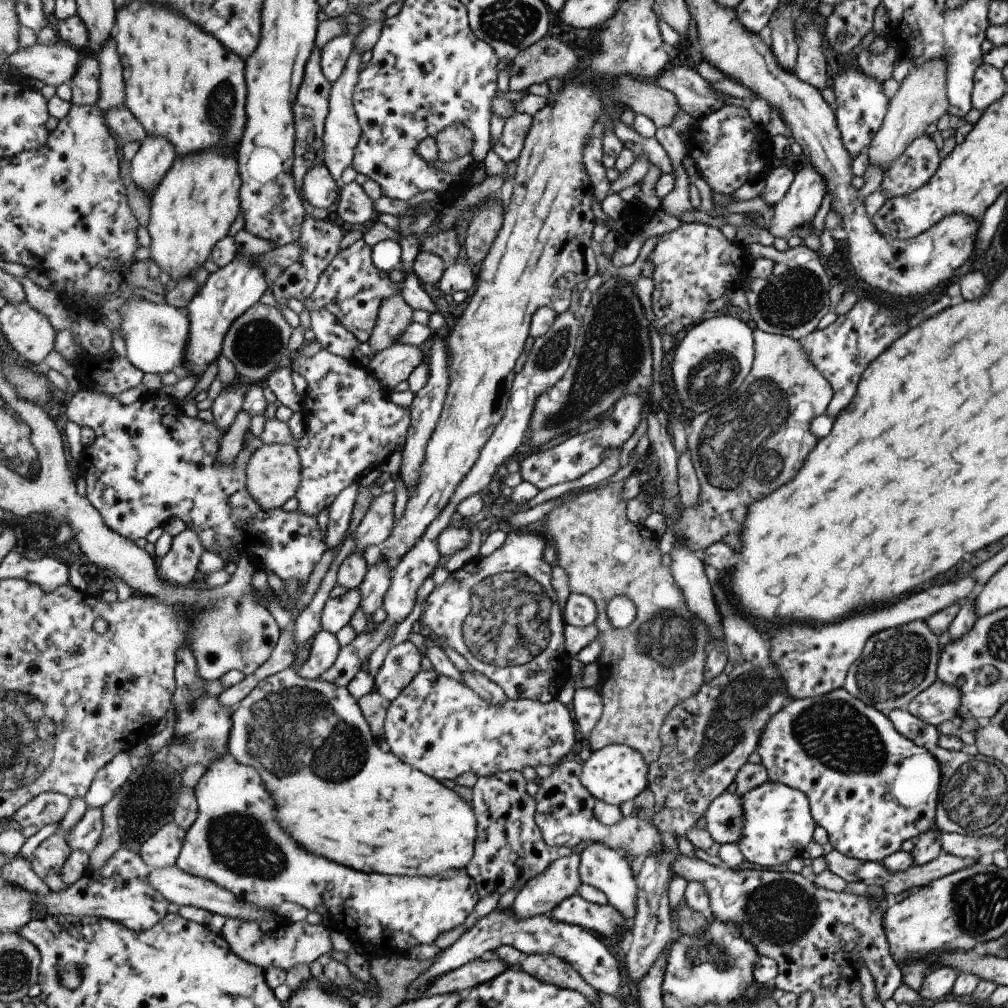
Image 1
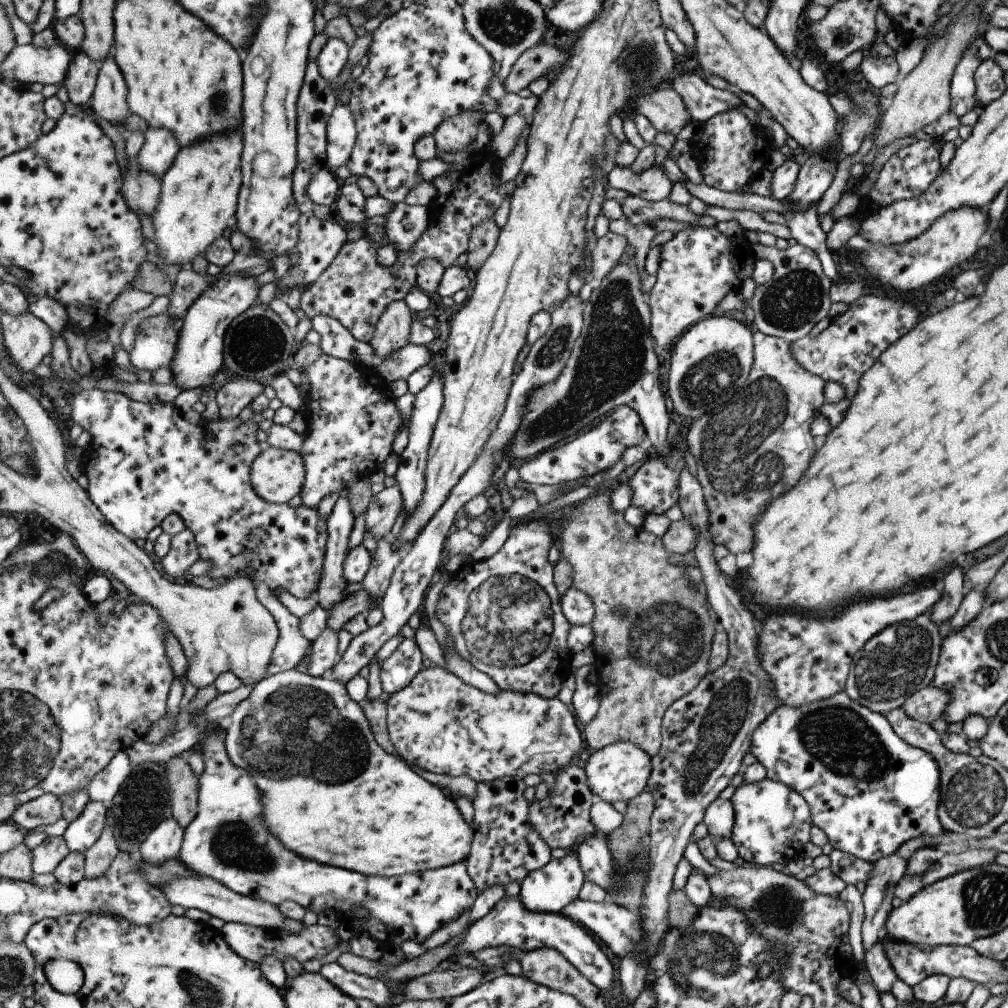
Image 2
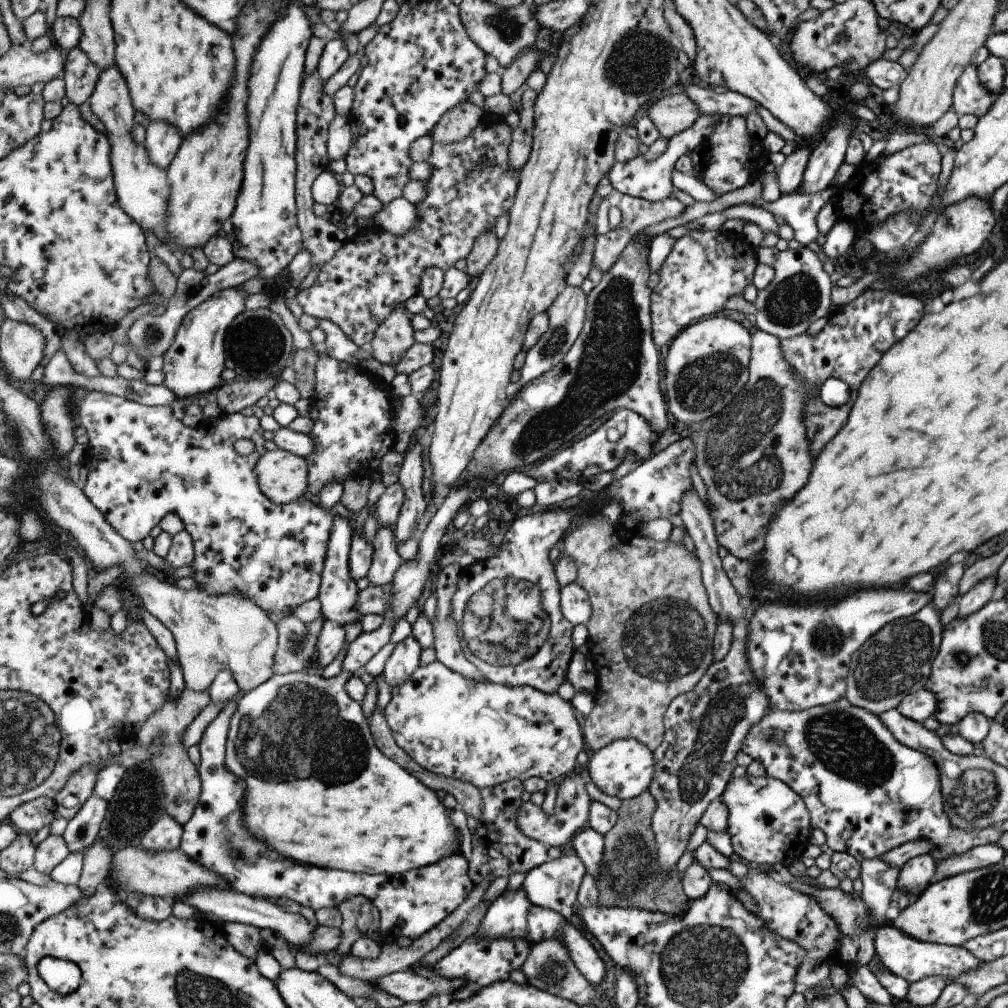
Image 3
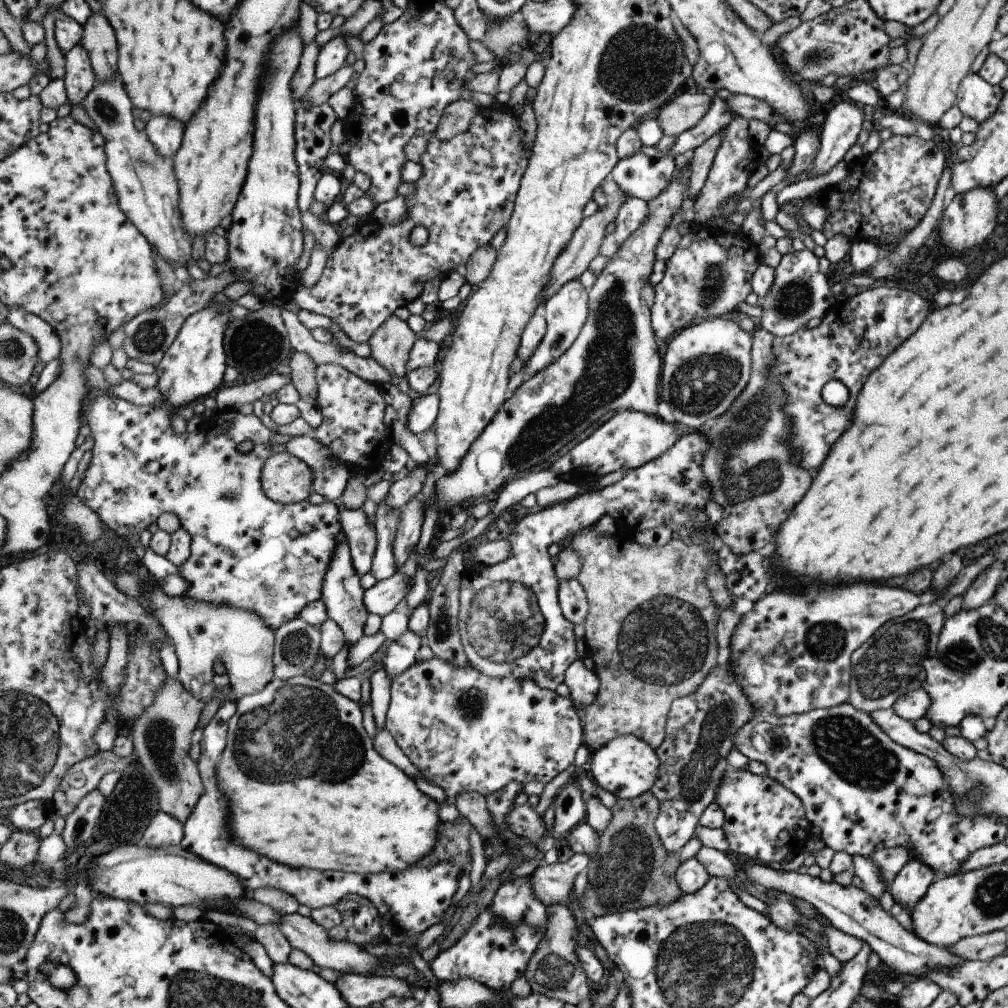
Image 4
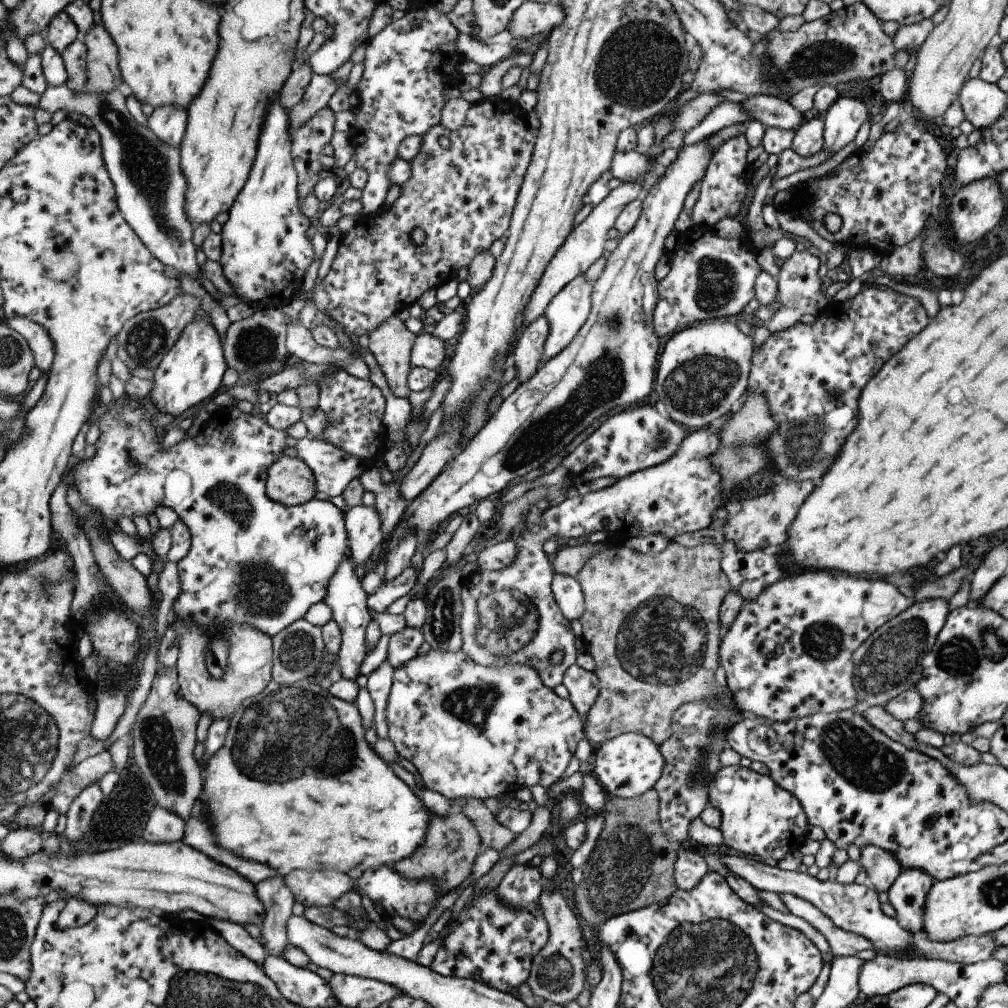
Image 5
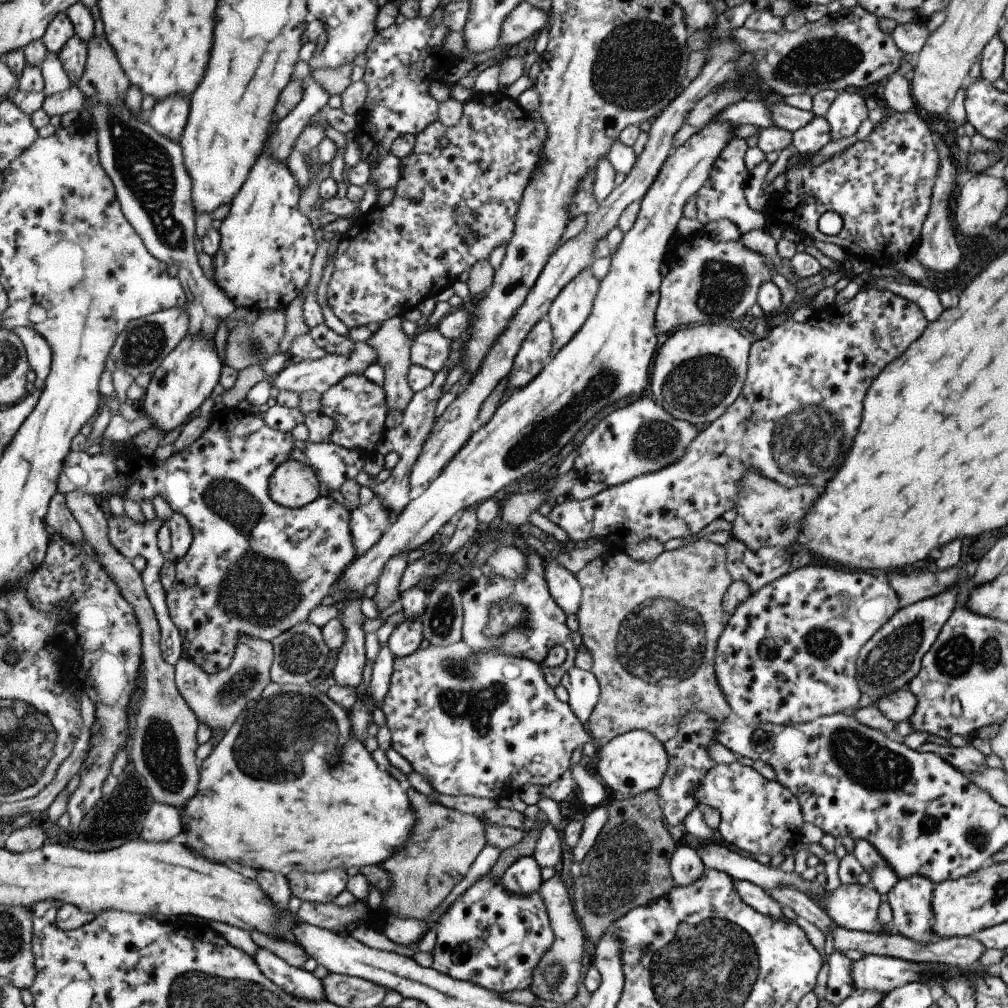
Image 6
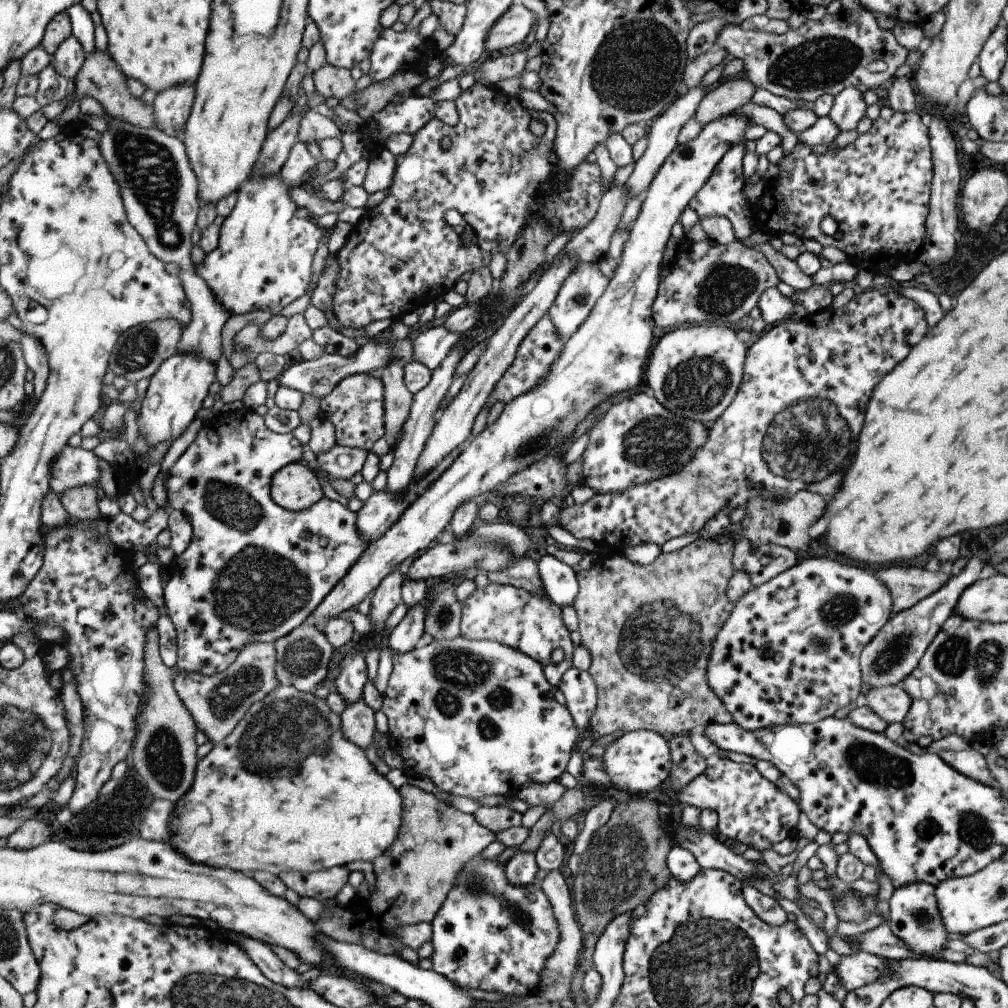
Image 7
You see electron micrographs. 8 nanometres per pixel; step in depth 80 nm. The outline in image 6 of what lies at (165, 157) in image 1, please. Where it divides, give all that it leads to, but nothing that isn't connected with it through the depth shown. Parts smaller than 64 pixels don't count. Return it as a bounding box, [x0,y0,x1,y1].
[146,94,191,141]

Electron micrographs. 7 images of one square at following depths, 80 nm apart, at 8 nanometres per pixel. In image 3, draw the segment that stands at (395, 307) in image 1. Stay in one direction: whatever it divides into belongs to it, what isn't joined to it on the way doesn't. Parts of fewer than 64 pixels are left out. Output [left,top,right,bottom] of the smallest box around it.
[369,306,416,367]

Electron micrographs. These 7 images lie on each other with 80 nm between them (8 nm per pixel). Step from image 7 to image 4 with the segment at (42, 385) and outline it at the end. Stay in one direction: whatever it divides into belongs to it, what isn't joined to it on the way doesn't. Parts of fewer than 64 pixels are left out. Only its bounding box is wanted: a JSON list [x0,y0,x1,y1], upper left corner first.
[7,308,62,365]

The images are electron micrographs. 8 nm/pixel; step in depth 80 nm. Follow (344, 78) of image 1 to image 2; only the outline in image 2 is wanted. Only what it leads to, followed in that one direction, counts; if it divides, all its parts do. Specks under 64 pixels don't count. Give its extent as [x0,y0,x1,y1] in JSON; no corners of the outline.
[328,98,358,172]

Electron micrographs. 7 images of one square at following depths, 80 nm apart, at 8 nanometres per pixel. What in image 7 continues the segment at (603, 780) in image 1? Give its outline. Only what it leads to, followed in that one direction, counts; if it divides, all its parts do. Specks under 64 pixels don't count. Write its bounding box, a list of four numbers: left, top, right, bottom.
[602,729,673,797]

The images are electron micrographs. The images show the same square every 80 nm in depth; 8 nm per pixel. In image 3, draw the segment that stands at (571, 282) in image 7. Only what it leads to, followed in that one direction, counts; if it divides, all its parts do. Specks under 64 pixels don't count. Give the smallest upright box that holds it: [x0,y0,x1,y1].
[516,286,588,390]

